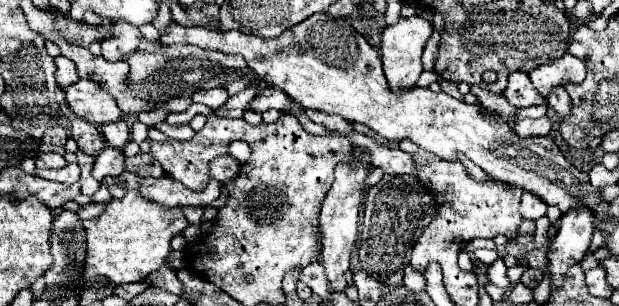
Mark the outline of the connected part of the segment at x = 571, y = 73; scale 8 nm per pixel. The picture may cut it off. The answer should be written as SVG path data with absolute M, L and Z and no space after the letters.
M566 53L564 57L556 59L548 65L540 65L530 73L530 81L534 83L536 91L542 97L548 97L550 89L556 85L564 85L568 81L580 83L580 81L584 81L584 77L586 77L584 63L570 53Z

